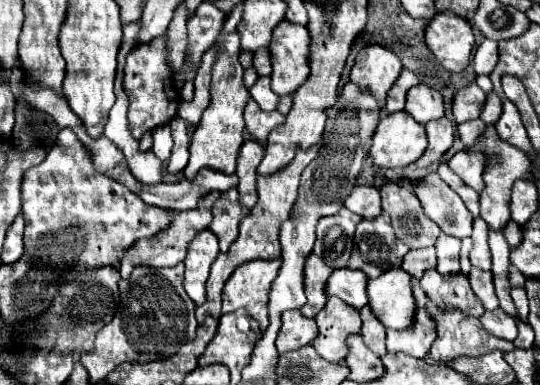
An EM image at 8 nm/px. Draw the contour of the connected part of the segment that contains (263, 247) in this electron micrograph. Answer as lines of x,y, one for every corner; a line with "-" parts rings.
322,142
314,144
312,148
308,150
298,150
296,158
282,170
274,172
274,174
268,174
268,176
262,176
258,178
258,204
250,210
248,214
248,226
240,230
240,236
234,240
234,244
230,246
230,250
226,254
220,254
210,270
210,278
208,278
208,284
206,284
206,302
202,306
198,306
196,310
196,318
198,322
202,324
204,318
210,314
214,318
220,316
220,296
222,296
222,288
224,288
224,282
230,278
230,274
250,262
250,260
274,260
280,256
280,242
278,242
278,234
280,234
280,226
282,222
289,218
292,206
298,198
298,186
300,186
300,174
302,174
302,168
316,158
318,150
320,150

